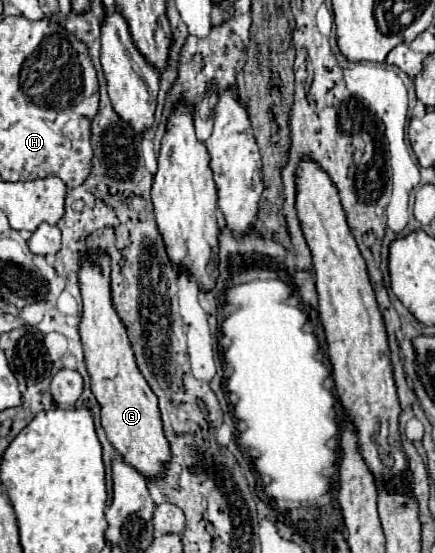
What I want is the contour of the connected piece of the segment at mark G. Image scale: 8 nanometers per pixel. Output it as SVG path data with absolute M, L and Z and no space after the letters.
M93 250L79 252L77 282L83 298L79 332L85 352L85 366L91 378L91 392L101 406L101 426L105 428L109 442L125 458L125 462L135 466L143 476L151 478L159 474L163 470L163 464L169 460L169 444L163 436L157 396L151 392L149 384L135 364L127 330L113 304L109 254L103 252L103 266L97 266Z

